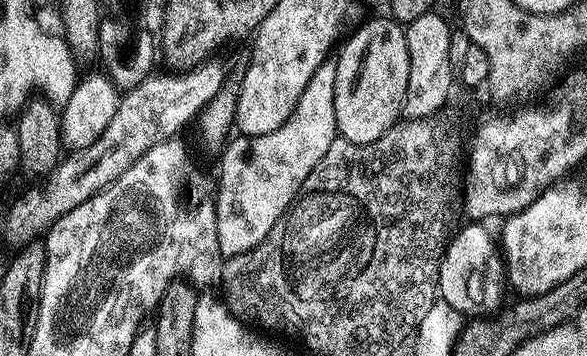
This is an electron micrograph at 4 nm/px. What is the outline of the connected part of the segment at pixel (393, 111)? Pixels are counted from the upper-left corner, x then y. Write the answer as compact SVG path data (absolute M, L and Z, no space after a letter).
M392 18L369 20L345 45L342 43L341 56L336 57L335 74L335 122L342 140L356 144L375 142L389 128L402 119L407 94L407 74L411 70L405 28Z

